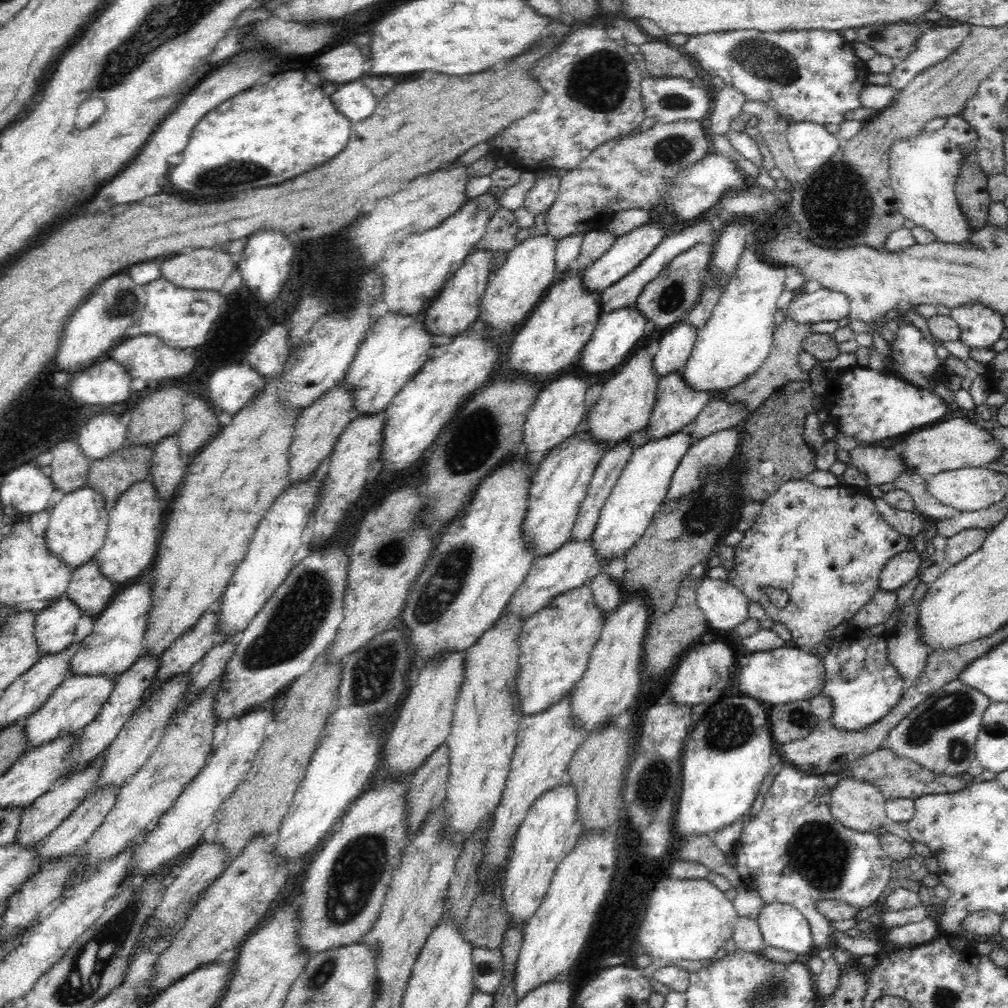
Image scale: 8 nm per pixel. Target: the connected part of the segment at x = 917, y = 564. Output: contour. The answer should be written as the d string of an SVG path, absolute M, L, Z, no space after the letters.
M916 549L892 556L880 572L880 590L897 591L906 582L919 576L923 558L923 552Z

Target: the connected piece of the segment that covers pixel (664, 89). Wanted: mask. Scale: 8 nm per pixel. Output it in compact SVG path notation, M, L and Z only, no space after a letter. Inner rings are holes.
M646 77L641 82L642 103L647 116L654 116L656 122L671 123L677 120L700 121L710 110L709 91L706 86L698 85L686 78L674 77Z

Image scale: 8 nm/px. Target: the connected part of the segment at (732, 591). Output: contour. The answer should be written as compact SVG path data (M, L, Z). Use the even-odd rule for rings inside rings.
M703 576L696 590L698 607L709 624L709 628L732 630L748 620L748 597L728 580L714 580Z

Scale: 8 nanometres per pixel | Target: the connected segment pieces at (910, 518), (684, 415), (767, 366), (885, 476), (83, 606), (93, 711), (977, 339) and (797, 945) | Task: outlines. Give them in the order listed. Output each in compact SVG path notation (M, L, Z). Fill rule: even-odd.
M880 497L874 498L878 513L882 515L882 518L894 527L896 531L906 535L908 538L916 536L920 530L924 529L927 520L923 513L917 512L906 512L906 510L898 510L888 504L884 499Z
M681 370L665 374L658 381L656 404L646 426L648 440L670 436L670 433L687 428L715 397L710 391L696 391L690 387Z
M786 316L778 326L775 326L773 335L773 347L769 355L763 360L761 367L757 368L750 376L747 376L740 384L729 388L724 392L723 398L728 399L732 403L744 402L748 414L752 414L757 408L766 402L772 396L772 393L782 385L797 380L809 381L808 372L802 371L798 365L798 355L802 352L802 344L804 340L810 337L812 323L799 324L792 318Z
M858 444L850 452L850 466L861 474L868 476L867 481L872 489L880 484L892 482L896 476L910 472L897 448L881 447L880 445Z
M92 558L73 570L66 595L80 612L95 618L112 602L115 584L102 573Z
M109 676L67 677L50 696L50 699L25 720L26 751L44 746L44 744L50 744L52 740L62 738L62 736L78 734L86 728L96 718L106 700L109 700L116 687L116 682L115 676L110 676L110 678Z
M964 304L952 308L949 316L960 328L959 340L971 349L992 349L1005 329L1003 316L983 304Z
M764 904L757 918L764 942L798 956L814 952L809 921L792 904Z

